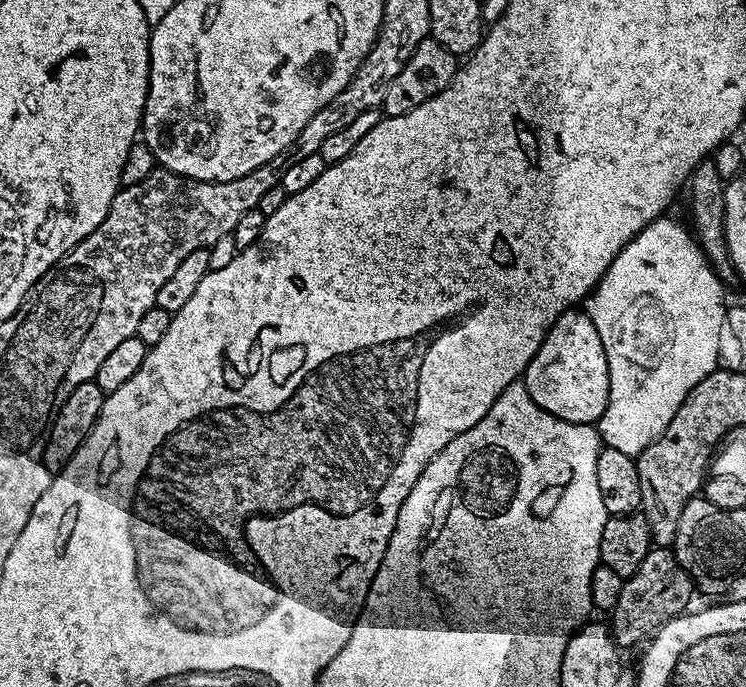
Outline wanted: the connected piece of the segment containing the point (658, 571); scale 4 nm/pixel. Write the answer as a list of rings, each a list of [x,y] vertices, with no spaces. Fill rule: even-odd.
[[[657,546],[648,551],[642,566],[638,566],[635,574],[627,577],[623,584],[624,589],[616,600],[616,609],[610,619],[610,631],[613,641],[624,650],[655,633],[667,620],[681,615],[689,607],[687,604],[691,602],[694,593],[694,585],[687,570],[676,561],[669,549]]]

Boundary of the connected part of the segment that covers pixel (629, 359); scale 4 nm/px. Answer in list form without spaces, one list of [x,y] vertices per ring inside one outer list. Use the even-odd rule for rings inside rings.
[[[661,218],[650,222],[610,262],[606,274],[596,283],[586,301],[590,322],[602,338],[606,362],[612,364],[648,364],[648,380],[664,376],[668,384],[668,408],[676,404],[676,392],[684,392],[688,384],[698,386],[702,378],[717,371],[719,360],[719,336],[725,323],[726,303],[724,288],[715,268],[704,258],[704,253],[694,243],[689,229],[676,220]]]

